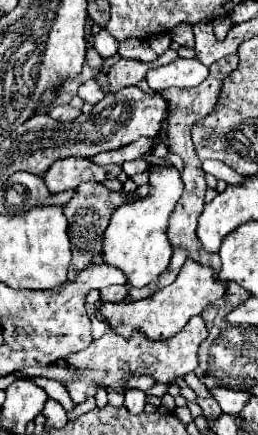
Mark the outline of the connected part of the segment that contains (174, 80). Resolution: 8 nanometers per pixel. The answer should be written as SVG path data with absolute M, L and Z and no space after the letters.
M177 58L175 62L149 70L145 80L147 80L149 88L153 88L155 92L171 88L171 86L193 88L193 86L199 86L207 78L207 72L209 72L209 68L205 64L201 64L197 58L193 58L193 60Z

